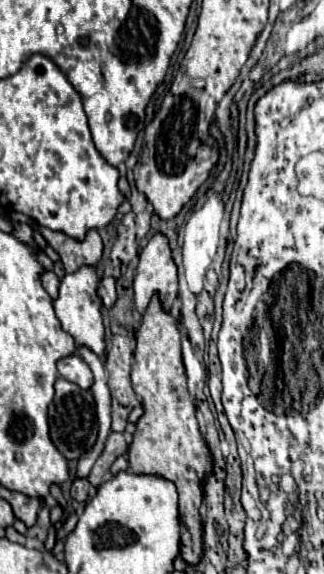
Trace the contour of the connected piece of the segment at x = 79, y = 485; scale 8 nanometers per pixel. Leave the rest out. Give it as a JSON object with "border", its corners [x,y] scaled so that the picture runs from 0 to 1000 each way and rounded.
{"border":[[[225,834],[219,866],[238,873],[262,873],[275,866],[275,838],[269,834]]]}

